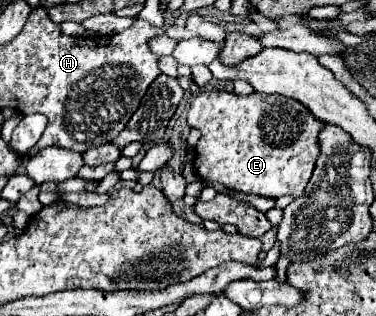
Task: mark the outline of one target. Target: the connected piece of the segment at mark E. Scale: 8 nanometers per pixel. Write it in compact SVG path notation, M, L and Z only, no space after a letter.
M202 92L192 100L192 108L188 112L188 124L200 130L200 140L194 148L194 174L202 182L218 182L226 188L240 190L246 194L280 198L292 196L300 198L310 174L314 170L318 158L318 132L322 130L322 122L310 114L302 102L294 98L286 98L282 94L260 94L252 92L248 96L238 96L234 92Z

